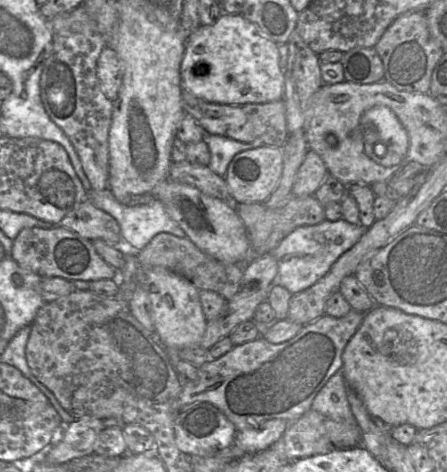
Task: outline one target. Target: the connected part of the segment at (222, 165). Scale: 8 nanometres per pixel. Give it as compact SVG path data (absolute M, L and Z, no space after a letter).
M206 135L204 140L207 143L211 153L211 159L208 167L213 172L224 178L228 165L236 154L262 145L257 142L242 143L219 135Z

